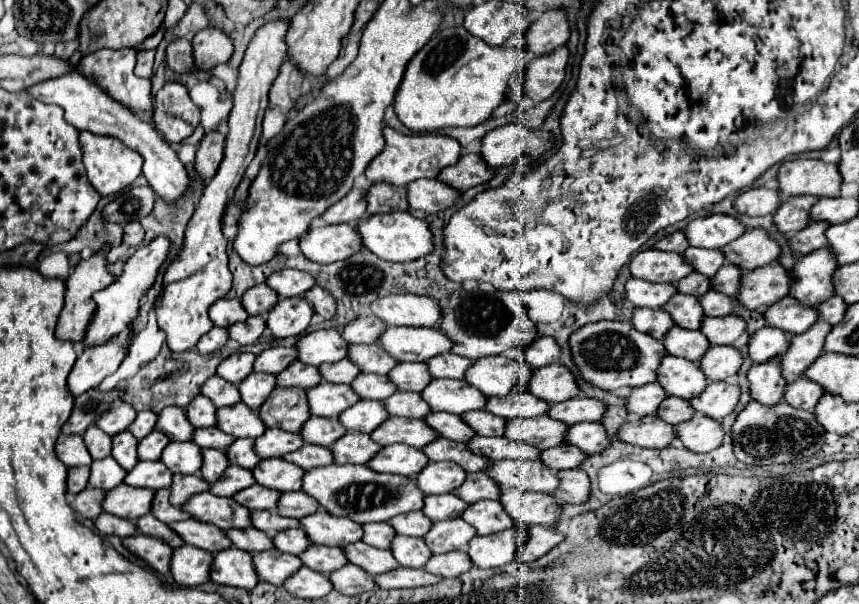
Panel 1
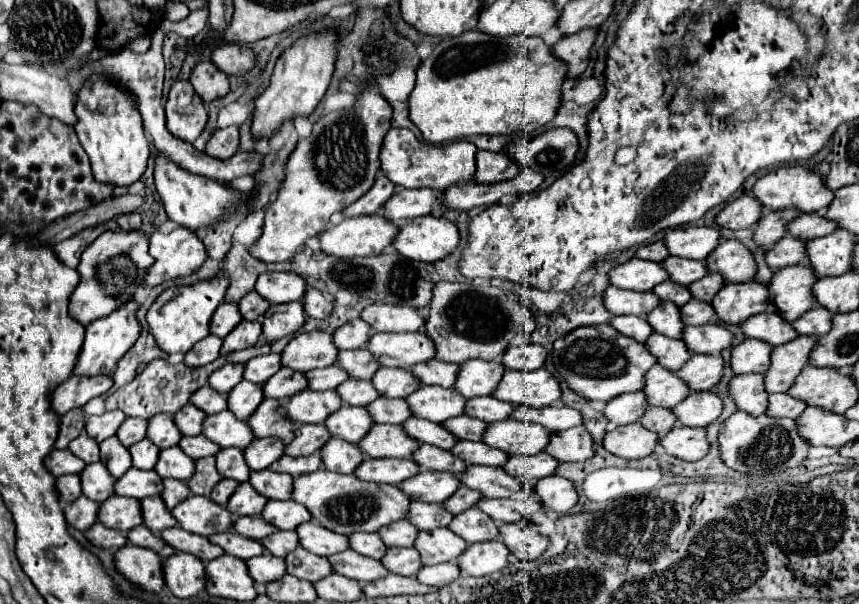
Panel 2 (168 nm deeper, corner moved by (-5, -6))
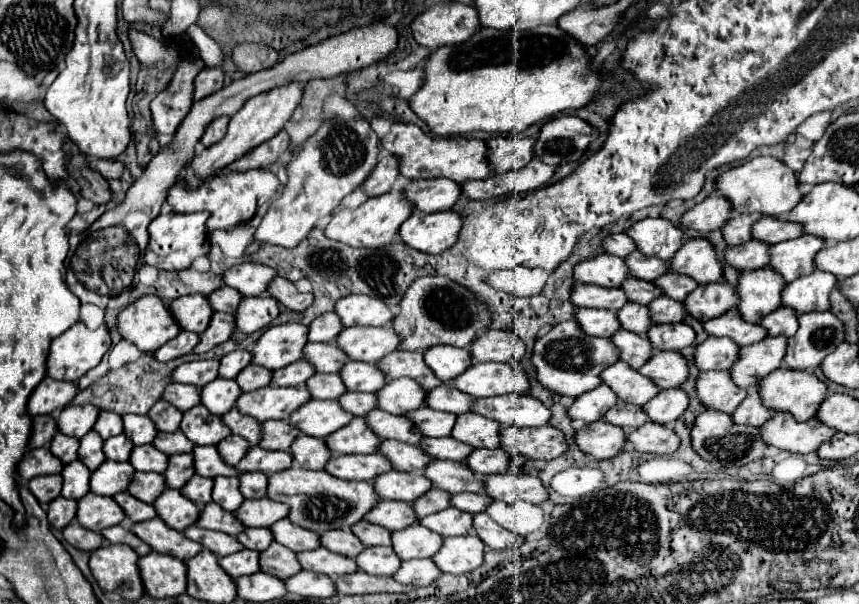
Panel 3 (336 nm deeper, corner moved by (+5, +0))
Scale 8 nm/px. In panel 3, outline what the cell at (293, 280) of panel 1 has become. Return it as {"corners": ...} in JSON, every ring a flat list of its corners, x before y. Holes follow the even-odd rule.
{"corners":[[246,261,240,263,232,269,226,271,224,283,228,287,238,289,242,295,250,297,250,295,262,295,268,291,268,285,272,283,272,279,276,277,276,269,262,265,262,263,254,263,254,261]]}

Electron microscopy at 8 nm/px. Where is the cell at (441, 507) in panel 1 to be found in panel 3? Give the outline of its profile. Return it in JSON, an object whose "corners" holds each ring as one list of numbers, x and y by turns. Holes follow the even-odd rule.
{"corners":[[390,499,380,501,364,519,368,519,370,523,376,523,376,525,384,525,390,531,406,529,420,521,420,517,416,515,416,511,410,503,390,501]]}

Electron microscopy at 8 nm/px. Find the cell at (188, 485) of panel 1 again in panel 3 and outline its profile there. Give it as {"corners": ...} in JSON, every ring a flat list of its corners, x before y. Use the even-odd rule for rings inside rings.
{"corners":[[134,473,134,481,130,483,128,491,132,497,142,499,144,503,154,503,166,487,166,479,160,473]]}

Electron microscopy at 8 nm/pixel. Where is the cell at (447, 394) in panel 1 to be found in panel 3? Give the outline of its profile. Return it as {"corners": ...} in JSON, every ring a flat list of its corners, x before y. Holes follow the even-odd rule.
{"corners":[[394,379,386,383,378,391,378,407,392,415,406,415,426,405,426,389,422,389,416,381]]}

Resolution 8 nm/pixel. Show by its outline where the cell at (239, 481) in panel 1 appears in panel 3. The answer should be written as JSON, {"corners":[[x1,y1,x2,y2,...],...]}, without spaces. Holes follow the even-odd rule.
{"corners":[[194,475,186,487,182,489,186,497,190,497,192,501,200,503,200,505,206,505,212,501,212,485,214,485,214,479,208,479,208,477,202,477,202,475]]}

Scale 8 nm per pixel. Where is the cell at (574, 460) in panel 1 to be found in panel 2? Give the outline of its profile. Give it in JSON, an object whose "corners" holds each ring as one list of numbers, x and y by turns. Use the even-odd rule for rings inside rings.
{"corners":[[548,453,530,455,530,457,528,455,526,457,512,455,512,457,508,457,508,463,504,463,502,467,504,467,504,471,508,471,508,475,534,485,538,479,554,475,558,461,554,457,550,457]]}

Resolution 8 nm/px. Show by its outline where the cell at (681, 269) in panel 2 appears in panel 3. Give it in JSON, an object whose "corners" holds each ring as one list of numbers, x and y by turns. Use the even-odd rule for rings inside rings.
{"corners":[[640,251,630,253,630,257,626,257,626,263,630,265,630,273,634,273,636,279,644,279,644,281,654,281,670,271,670,265,666,265,664,259,646,257]]}

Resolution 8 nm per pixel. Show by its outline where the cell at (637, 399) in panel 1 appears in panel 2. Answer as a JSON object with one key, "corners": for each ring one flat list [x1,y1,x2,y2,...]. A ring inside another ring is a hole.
{"corners":[[630,391,624,395,618,395,606,403,604,417,614,425,630,425,636,423,644,415,644,409,648,407,646,397,642,391]]}

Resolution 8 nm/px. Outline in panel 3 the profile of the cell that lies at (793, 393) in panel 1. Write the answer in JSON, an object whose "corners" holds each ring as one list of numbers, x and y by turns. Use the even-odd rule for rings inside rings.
{"corners":[[756,389,750,391,748,397,742,401,742,405,732,413,736,423,748,423,748,425,756,425,756,427,762,427,772,415,774,415,774,411,764,407,762,397,760,397,760,393,756,393]]}

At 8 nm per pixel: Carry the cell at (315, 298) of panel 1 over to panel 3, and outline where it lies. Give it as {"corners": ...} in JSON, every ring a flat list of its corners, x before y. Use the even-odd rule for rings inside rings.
{"corners":[[280,275,274,277,268,291,274,299,278,299,284,307,288,307,292,311,306,311,314,301,312,293,300,293,292,281,288,281,286,277,280,277]]}

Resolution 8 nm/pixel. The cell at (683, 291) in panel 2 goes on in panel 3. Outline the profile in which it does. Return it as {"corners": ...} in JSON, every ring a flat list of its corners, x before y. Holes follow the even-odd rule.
{"corners":[[630,277,630,281,626,281,626,285,622,285,622,289,626,289,626,295,630,297,630,301,638,301,638,303,642,303,642,305,648,305,648,303,652,303,654,299,658,299,658,297,662,297,662,289,660,287,656,287,654,283,650,283,650,281,642,281,642,279,632,279]]}

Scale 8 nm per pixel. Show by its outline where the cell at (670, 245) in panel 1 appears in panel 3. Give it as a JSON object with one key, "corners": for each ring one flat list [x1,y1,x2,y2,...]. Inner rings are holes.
{"corners":[[622,233,622,235,608,235,608,237,604,239,604,249,606,249,606,253,612,253,612,255,622,253,622,255,618,255,618,257,628,257,630,253,638,251,636,243,634,243,626,233]]}

